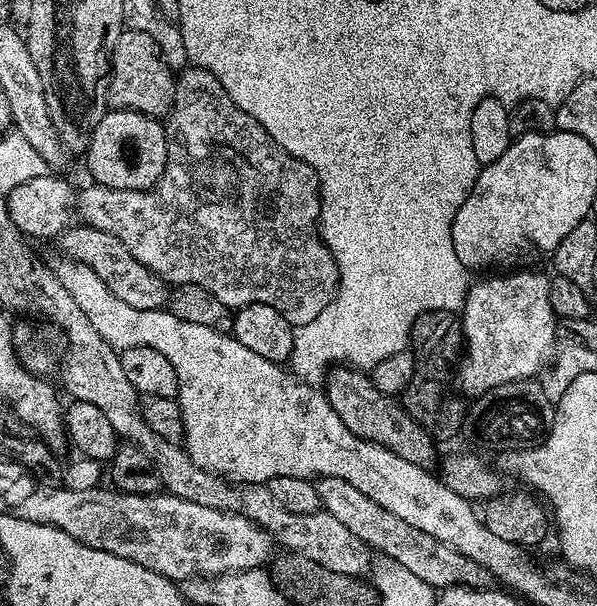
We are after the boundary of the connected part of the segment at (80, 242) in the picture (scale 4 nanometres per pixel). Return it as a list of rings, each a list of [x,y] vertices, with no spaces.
[[[89,226],[74,227],[67,227],[60,236],[62,248],[66,251],[63,253],[69,259],[78,260],[92,269],[102,279],[106,289],[116,294],[120,302],[128,302],[128,306],[136,310],[162,310],[167,307],[168,285],[166,281],[161,280],[152,270],[148,270],[148,266],[136,262],[136,258],[132,258],[128,246],[124,246],[120,238],[112,238],[112,234]]]

